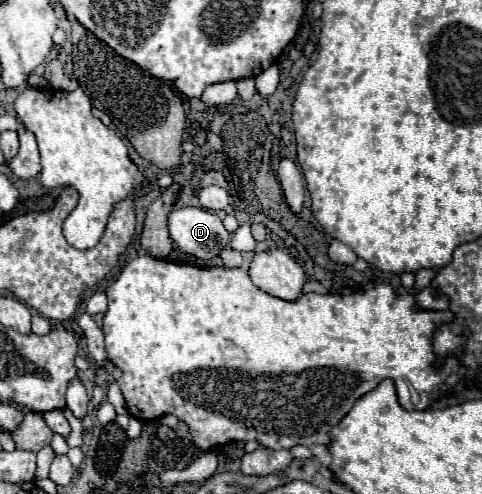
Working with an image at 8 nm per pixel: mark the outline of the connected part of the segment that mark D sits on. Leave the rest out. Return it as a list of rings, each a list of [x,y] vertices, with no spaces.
[[[197,207],[173,209],[169,215],[169,233],[181,251],[197,259],[217,257],[231,241],[231,233],[223,227],[221,219]]]

